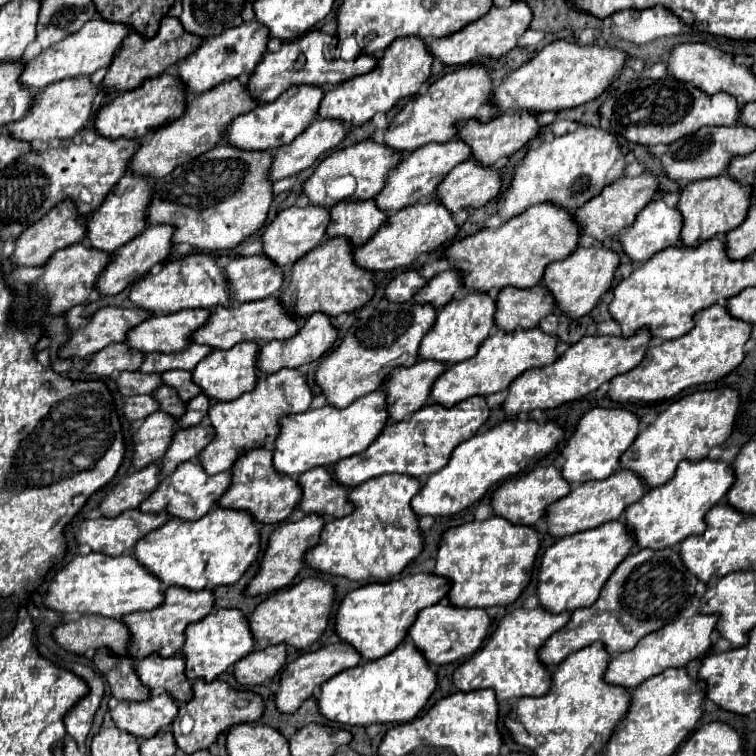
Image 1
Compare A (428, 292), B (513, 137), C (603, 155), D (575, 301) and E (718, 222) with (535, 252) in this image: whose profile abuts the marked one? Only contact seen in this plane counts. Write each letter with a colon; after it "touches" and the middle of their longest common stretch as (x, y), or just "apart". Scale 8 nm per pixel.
A: touches (461, 274)
B: apart
C: touches (540, 203)
D: touches (556, 261)
E: apart

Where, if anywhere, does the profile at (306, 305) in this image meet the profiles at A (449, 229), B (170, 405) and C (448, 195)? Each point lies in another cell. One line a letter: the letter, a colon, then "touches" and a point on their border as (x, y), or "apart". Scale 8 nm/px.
A: touches (360, 265)
B: apart
C: apart

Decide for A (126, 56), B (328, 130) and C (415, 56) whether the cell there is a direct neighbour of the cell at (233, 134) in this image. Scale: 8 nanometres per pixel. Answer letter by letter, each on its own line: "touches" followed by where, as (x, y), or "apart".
A: apart
B: touches (297, 136)
C: touches (321, 102)

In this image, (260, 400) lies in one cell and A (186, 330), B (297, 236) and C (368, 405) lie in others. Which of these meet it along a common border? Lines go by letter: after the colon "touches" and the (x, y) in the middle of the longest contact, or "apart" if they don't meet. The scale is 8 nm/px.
A: apart
B: apart
C: touches (280, 421)

